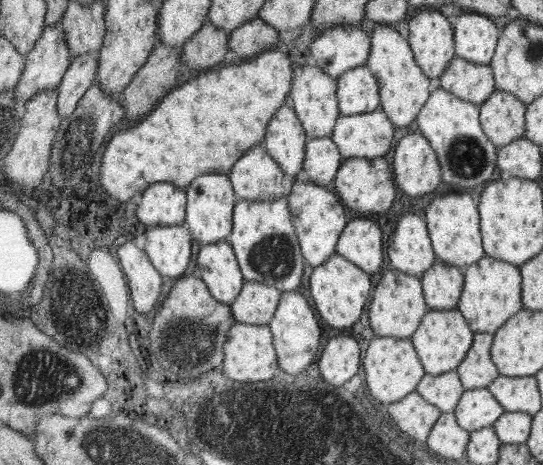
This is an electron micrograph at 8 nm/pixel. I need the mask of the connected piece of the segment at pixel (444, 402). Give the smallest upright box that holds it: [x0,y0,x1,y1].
[415,370,465,412]

